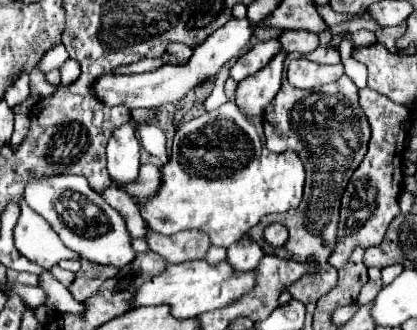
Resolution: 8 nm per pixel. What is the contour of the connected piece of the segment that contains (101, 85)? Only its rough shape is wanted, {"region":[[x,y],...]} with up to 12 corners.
{"region":[[230,18],[186,64],[94,80],[106,106],[180,102],[250,40]]}

